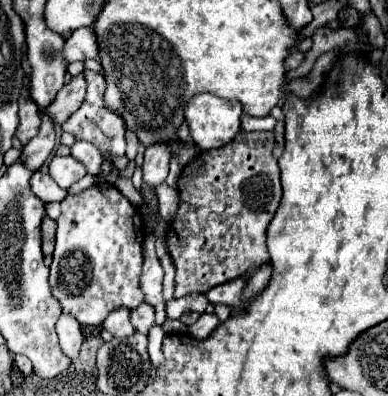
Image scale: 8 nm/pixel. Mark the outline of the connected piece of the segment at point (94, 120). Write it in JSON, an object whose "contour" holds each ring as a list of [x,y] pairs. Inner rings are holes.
{"contour":[[[84,71],[86,81],[88,81],[88,91],[86,91],[86,99],[82,103],[82,107],[62,125],[62,131],[72,133],[76,139],[84,139],[94,143],[104,157],[112,157],[112,155],[124,155],[126,151],[126,141],[124,141],[124,121],[120,119],[118,113],[110,111],[104,103],[104,91],[106,91],[106,79],[94,71]]]}

